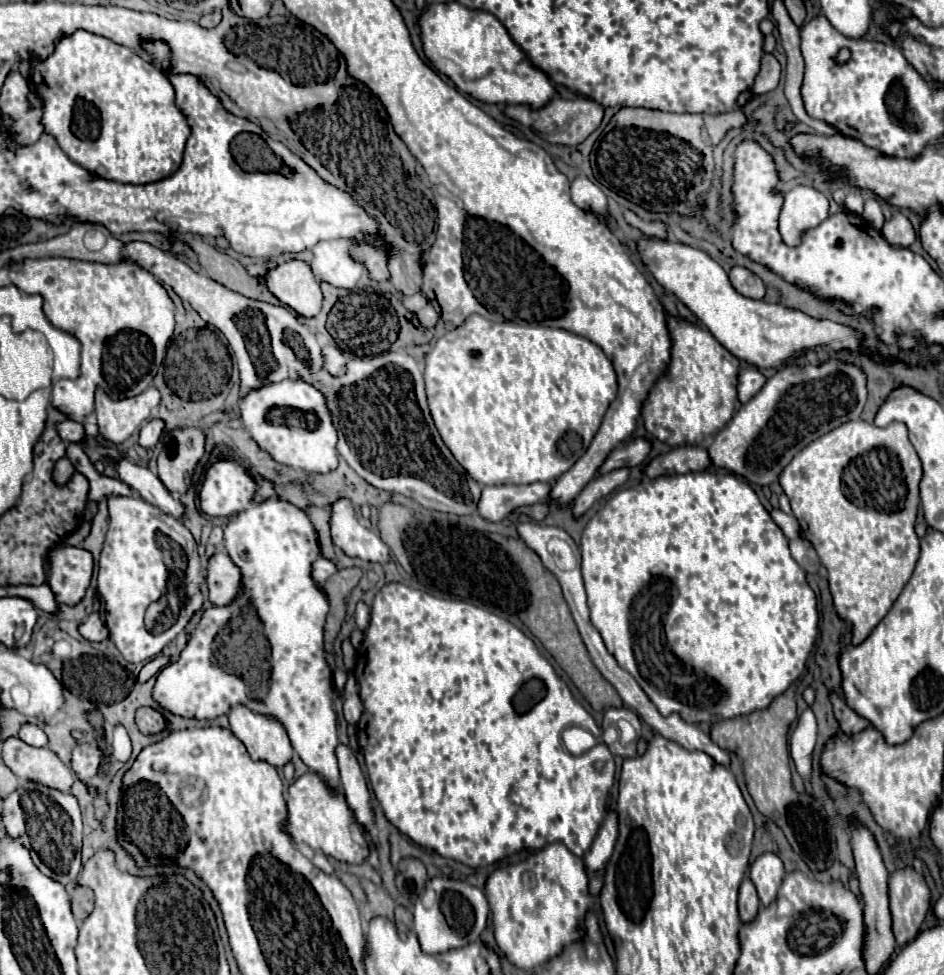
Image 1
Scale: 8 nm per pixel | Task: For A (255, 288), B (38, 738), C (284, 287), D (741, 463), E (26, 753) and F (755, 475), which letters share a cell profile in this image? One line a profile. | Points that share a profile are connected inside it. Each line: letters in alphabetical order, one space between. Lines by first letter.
A
B
C
D F
E

